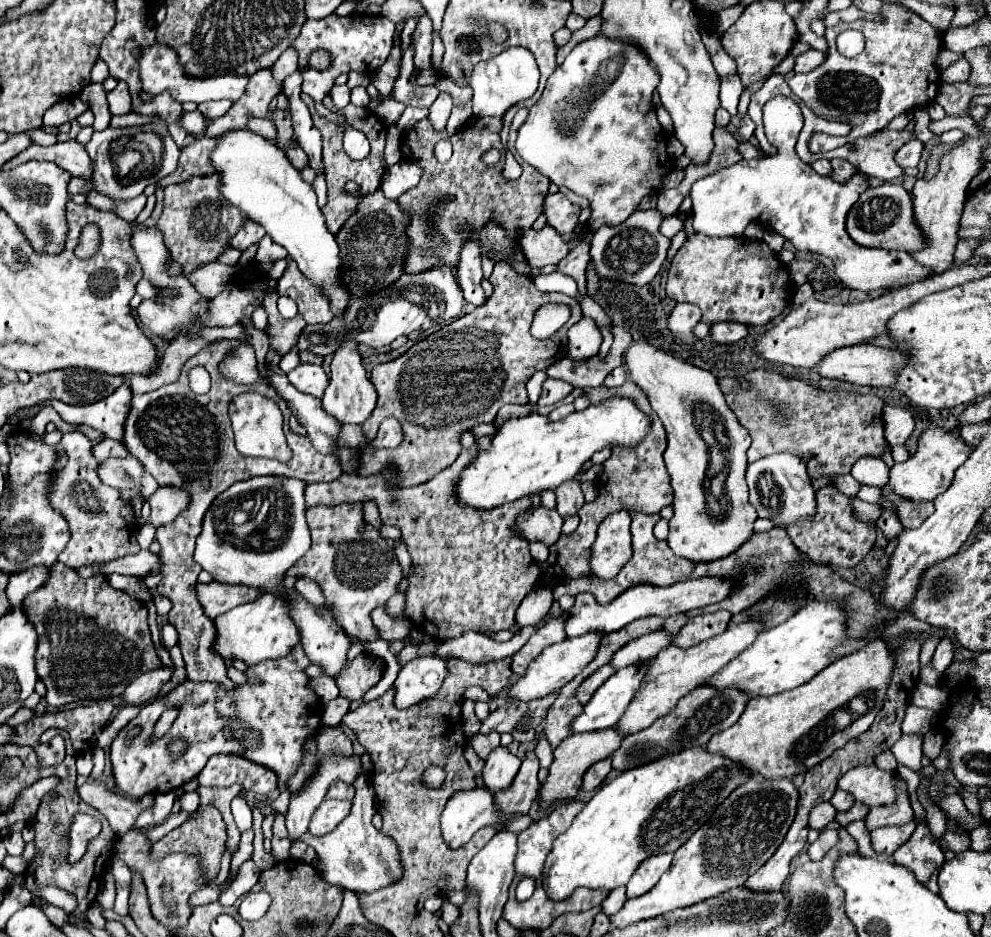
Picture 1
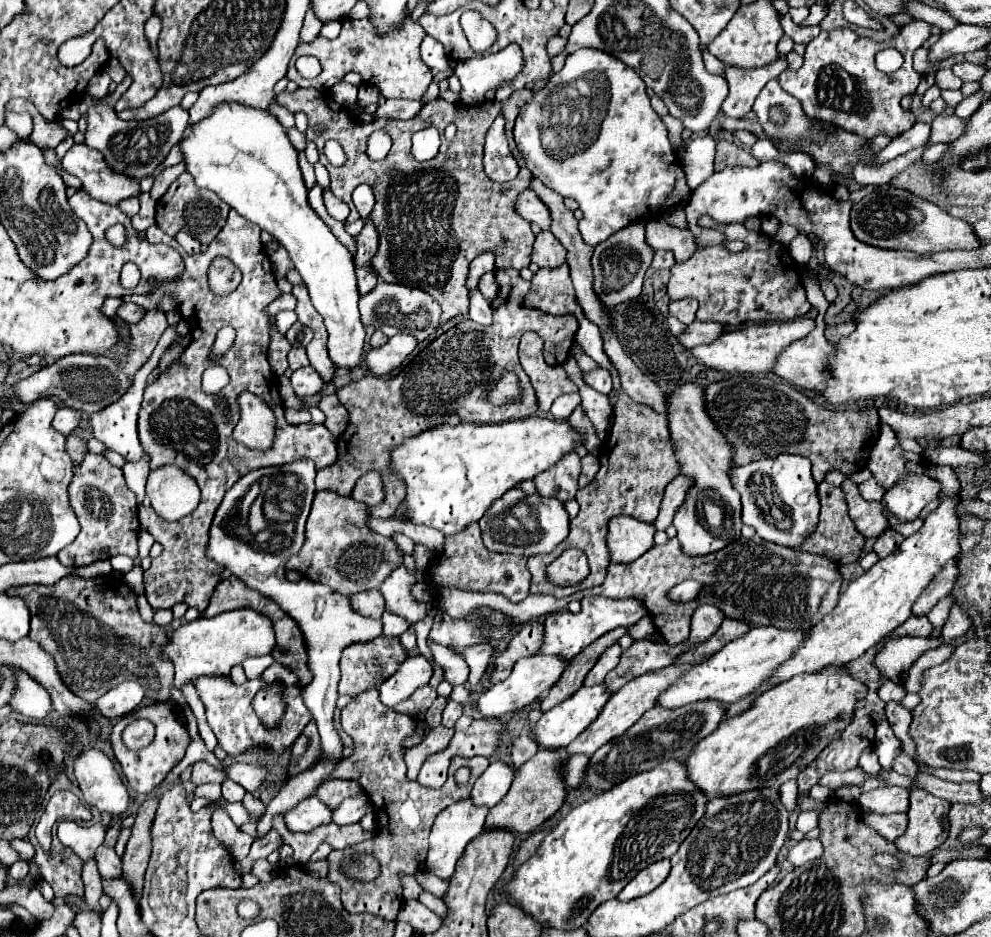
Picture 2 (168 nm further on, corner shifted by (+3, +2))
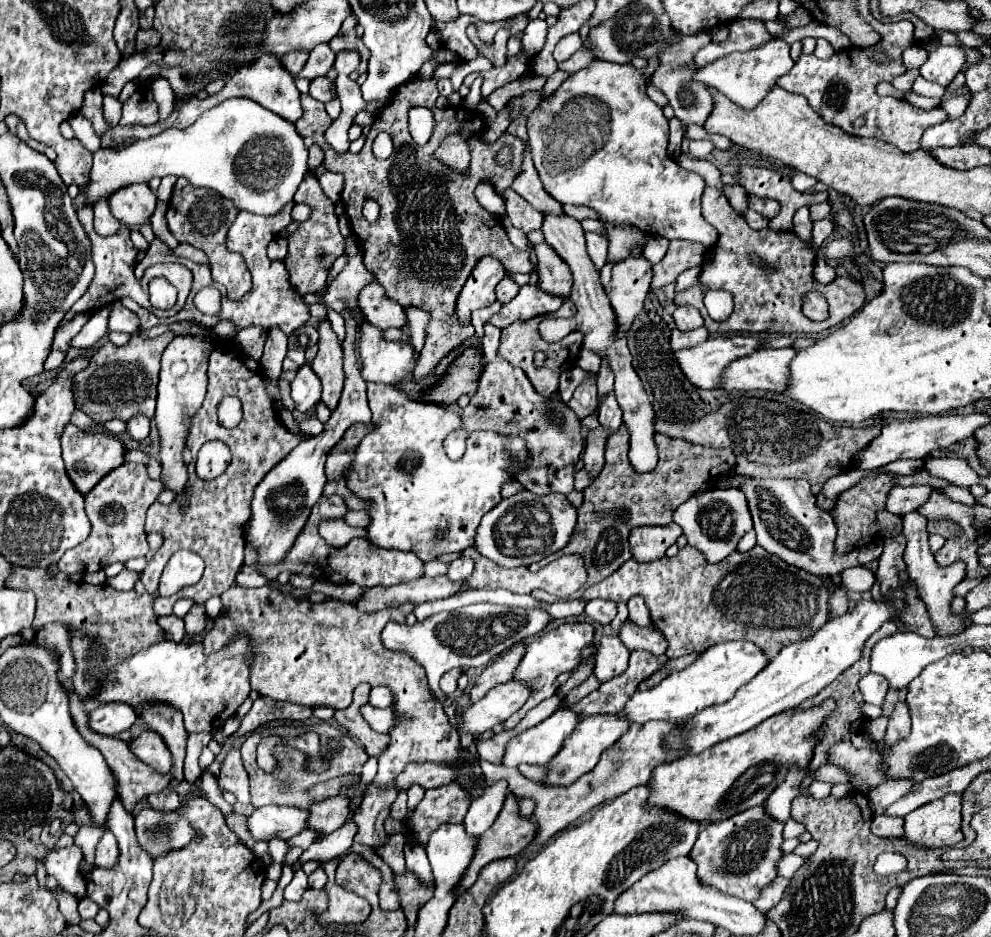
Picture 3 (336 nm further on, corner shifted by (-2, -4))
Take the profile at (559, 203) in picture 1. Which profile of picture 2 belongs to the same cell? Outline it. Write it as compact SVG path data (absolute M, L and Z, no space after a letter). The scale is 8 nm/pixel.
M526 190L526 194L522 194L522 198L518 200L518 214L522 214L522 218L526 218L528 222L538 224L542 230L550 230L550 210L540 200L540 196L534 194L534 190Z

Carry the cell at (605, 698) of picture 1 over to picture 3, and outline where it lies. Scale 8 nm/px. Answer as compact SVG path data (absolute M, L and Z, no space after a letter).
M565 708L557 710L539 726L533 726L511 738L501 758L501 764L507 768L517 768L519 764L545 766L551 760L551 756L559 752L563 740L575 730L577 724L579 716L575 716L575 712Z

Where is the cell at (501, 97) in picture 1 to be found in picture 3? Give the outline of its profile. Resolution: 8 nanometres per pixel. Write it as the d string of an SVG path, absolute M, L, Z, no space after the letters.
M539 18L531 20L525 28L525 34L523 34L523 46L521 50L525 50L527 54L531 52L541 52L543 44L545 44L545 36L547 36L547 24Z

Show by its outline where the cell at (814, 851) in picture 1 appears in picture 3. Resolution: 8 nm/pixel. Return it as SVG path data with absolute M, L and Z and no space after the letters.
M783 854L779 858L779 862L775 864L775 870L777 870L777 876L783 876L783 878L793 878L793 874L797 872L797 868L801 868L805 858L797 856L797 854Z

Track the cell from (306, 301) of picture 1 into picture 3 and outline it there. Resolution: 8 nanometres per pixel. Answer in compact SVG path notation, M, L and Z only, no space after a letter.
M323 320L319 324L319 352L315 360L311 362L311 368L323 382L323 402L329 410L335 410L343 384L345 384L345 372L343 372L343 350L341 344L331 330L331 324Z

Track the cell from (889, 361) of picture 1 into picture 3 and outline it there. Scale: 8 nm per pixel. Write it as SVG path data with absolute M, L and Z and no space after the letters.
M795 348L763 350L733 360L721 374L719 390L727 394L749 390L779 390L787 388L787 364L795 356Z

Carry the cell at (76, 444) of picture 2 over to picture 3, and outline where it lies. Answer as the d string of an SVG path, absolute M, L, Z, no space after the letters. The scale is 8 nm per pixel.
M71 422L65 426L61 434L61 446L63 446L63 462L65 462L65 472L69 480L75 484L75 488L85 496L91 492L95 484L99 484L111 470L115 470L119 464L123 464L123 454L127 446L117 440L115 436L103 434L103 432L85 432Z

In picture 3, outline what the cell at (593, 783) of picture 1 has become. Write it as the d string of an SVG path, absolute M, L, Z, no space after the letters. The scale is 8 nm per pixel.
M521 764L521 766L519 766L519 772L521 772L525 778L531 778L531 780L535 780L535 782L541 782L541 780L545 778L547 768L545 768L545 766L539 768L539 766L527 766L527 764Z

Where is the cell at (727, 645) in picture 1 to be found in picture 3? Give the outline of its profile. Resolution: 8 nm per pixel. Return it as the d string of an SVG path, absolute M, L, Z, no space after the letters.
M611 714L611 716L591 716L591 720L579 722L577 728L563 742L563 748L547 764L547 774L545 774L543 784L549 784L549 786L569 786L569 784L573 784L579 776L583 776L585 772L591 772L595 768L599 756L619 736L623 736L623 732L627 732L627 728L629 728L629 722L619 718L617 714Z

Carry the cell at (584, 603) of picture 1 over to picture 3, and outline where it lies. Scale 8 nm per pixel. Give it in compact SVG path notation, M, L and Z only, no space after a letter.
M577 622L577 624L561 624L557 630L553 630L553 632L543 632L541 636L533 638L533 640L527 644L527 650L525 650L519 666L515 668L511 680L525 682L525 684L531 688L531 696L529 696L527 702L519 708L519 712L515 712L513 716L509 716L509 718L503 722L503 730L505 730L505 732L507 732L507 730L513 730L531 708L535 708L539 702L543 702L545 698L551 698L551 696L557 692L557 688L559 688L557 676L563 674L563 672L573 670L573 668L579 664L579 654L581 654L581 650L583 650L589 642L593 642L593 636L595 636L595 630L593 630L591 624L587 624L587 622Z

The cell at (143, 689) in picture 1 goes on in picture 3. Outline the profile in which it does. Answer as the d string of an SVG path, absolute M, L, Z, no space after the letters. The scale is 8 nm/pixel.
M107 704L107 708L99 708L89 714L89 728L103 736L117 736L123 730L129 730L137 720L135 712L127 708L127 704Z

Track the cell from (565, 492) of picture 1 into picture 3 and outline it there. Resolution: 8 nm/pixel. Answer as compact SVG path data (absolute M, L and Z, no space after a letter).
M485 324L485 370L479 378L477 392L461 412L461 428L451 432L443 440L443 448L451 460L459 460L465 452L465 440L475 430L497 432L501 436L519 436L525 440L531 464L515 468L515 480L521 482L525 490L537 496L553 492L569 494L573 490L575 464L579 462L585 446L581 418L557 394L551 394L549 398L539 396L525 372L517 366L511 366L505 358L499 356L499 336L499 328Z

